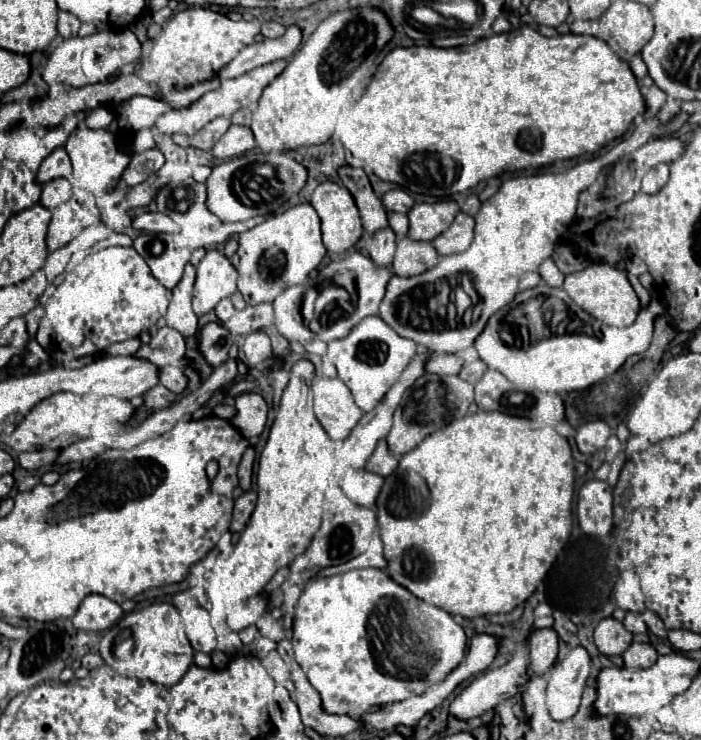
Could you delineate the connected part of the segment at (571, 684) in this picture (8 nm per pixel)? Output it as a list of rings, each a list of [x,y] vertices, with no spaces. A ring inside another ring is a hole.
[[[576,646],[568,656],[548,670],[546,706],[554,720],[568,720],[578,712],[584,684],[590,676],[590,656],[582,646]]]

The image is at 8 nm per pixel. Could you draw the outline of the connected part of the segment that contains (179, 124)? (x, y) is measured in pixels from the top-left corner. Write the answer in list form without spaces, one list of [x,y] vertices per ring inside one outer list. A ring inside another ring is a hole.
[[[276,60],[276,62],[270,62],[270,64],[264,64],[260,68],[254,68],[238,78],[230,78],[230,80],[222,80],[220,88],[212,90],[212,92],[206,92],[200,100],[192,102],[190,106],[186,108],[178,108],[178,110],[168,110],[164,112],[158,120],[156,120],[156,128],[162,132],[162,134],[176,134],[176,132],[182,132],[182,134],[196,134],[204,124],[208,124],[210,120],[218,118],[218,116],[226,116],[230,118],[236,110],[240,108],[246,108],[254,102],[258,102],[262,90],[284,70],[286,66],[286,60]]]

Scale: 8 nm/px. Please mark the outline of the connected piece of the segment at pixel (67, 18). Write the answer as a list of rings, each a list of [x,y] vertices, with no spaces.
[[[60,12],[58,14],[58,34],[62,38],[76,36],[78,28],[80,28],[80,20],[74,14],[70,14],[70,12]]]

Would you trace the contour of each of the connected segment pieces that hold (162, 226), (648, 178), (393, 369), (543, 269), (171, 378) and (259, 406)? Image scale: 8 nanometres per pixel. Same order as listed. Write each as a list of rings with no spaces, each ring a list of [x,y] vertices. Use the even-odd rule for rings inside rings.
[[[144,212],[132,224],[142,232],[176,232],[176,224],[162,212]]]
[[[658,164],[650,168],[642,180],[642,190],[648,194],[658,192],[668,182],[668,164]]]
[[[368,316],[358,328],[354,328],[354,332],[350,332],[350,336],[328,342],[328,360],[333,365],[322,367],[322,378],[342,378],[356,404],[364,412],[370,412],[398,380],[404,366],[414,358],[414,352],[414,340],[398,336],[380,316]]]
[[[552,258],[544,260],[542,266],[538,268],[538,272],[540,272],[542,280],[544,280],[548,286],[552,286],[552,288],[560,288],[560,286],[564,284],[564,274],[558,270],[558,266],[554,264]]]
[[[164,366],[164,368],[160,368],[160,384],[166,386],[170,392],[180,394],[186,388],[188,380],[178,366]]]
[[[246,392],[236,398],[236,416],[232,418],[232,424],[246,440],[260,436],[266,426],[266,416],[268,406],[260,394]]]

